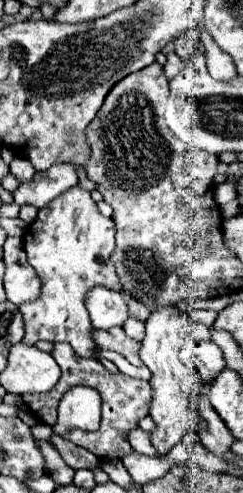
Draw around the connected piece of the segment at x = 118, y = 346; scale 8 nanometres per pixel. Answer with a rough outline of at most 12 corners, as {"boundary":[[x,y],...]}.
{"boundary":[[122,328],[92,330],[98,348],[140,366],[140,344]]}

